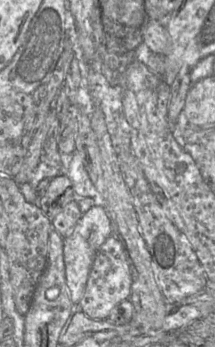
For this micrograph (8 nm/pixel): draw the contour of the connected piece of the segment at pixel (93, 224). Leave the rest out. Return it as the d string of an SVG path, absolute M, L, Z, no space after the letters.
M96 204L82 214L72 232L64 238L64 263L66 283L72 303L78 307L87 285L98 249L112 235L111 221L104 206Z

